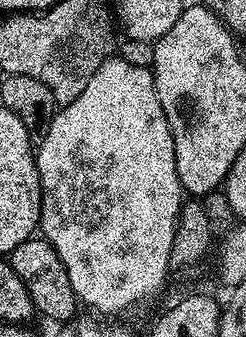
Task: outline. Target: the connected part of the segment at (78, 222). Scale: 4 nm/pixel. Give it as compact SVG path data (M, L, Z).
M121 56L107 58L96 72L92 72L92 80L88 80L84 92L76 96L76 100L65 103L55 113L54 119L46 130L46 137L41 139L36 146L38 160L38 175L40 176L40 188L42 189L42 211L40 212L41 237L56 248L64 268L68 272L68 280L72 280L72 292L76 292L79 303L86 306L87 311L98 316L118 316L114 314L126 314L145 302L150 302L162 290L166 282L166 273L172 270L170 257L172 256L172 240L178 231L178 220L182 216L182 203L184 191L180 184L180 176L176 172L176 152L174 151L174 137L170 131L168 120L164 116L164 108L160 108L160 100L156 96L154 87L154 72L151 67L128 64Z

